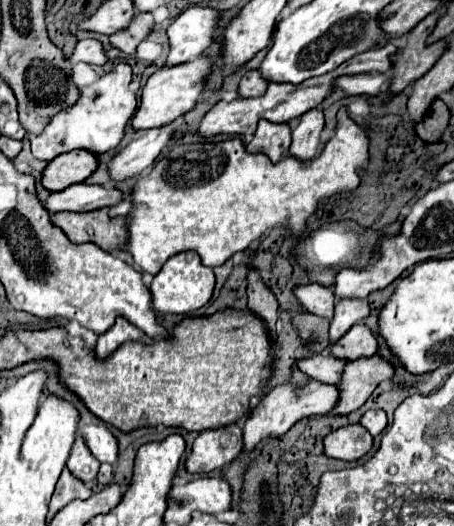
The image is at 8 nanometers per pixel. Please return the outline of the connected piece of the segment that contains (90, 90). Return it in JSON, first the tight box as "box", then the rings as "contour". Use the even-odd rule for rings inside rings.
{"box":[27,63,137,161],"contour":[[[119,63],[109,73],[99,77],[91,87],[87,87],[85,93],[79,93],[75,105],[55,113],[53,119],[49,119],[45,131],[41,135],[35,135],[35,143],[33,143],[33,133],[27,135],[33,157],[41,161],[51,161],[57,155],[73,149],[85,149],[97,155],[115,149],[123,139],[129,119],[137,109],[137,97],[129,89],[129,83],[131,83],[131,67],[127,63]]]}

